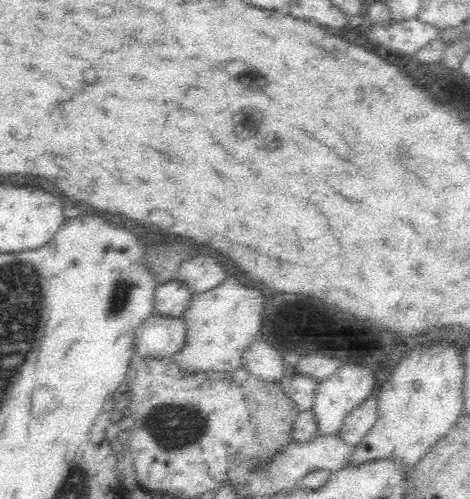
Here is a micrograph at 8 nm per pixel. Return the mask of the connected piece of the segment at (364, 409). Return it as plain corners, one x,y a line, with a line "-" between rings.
368,396
347,415
339,435
349,446
355,446
375,425
375,420
377,420
377,398

